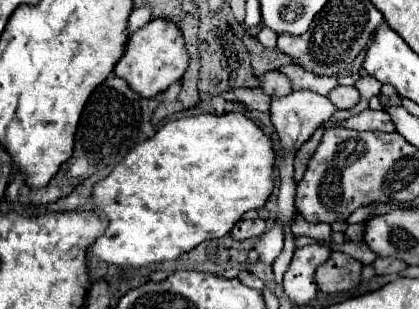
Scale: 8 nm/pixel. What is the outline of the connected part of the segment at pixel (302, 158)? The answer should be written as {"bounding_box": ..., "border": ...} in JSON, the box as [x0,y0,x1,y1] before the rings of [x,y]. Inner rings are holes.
{"bounding_box":[295,127,325,183],"border":[[[319,127],[313,133],[313,139],[309,139],[309,143],[305,143],[305,147],[301,147],[301,151],[297,151],[297,155],[295,155],[295,183],[301,181],[301,177],[303,177],[305,169],[307,169],[307,163],[309,163],[311,155],[315,153],[315,149],[317,149],[323,133],[325,133],[325,127]]]}

